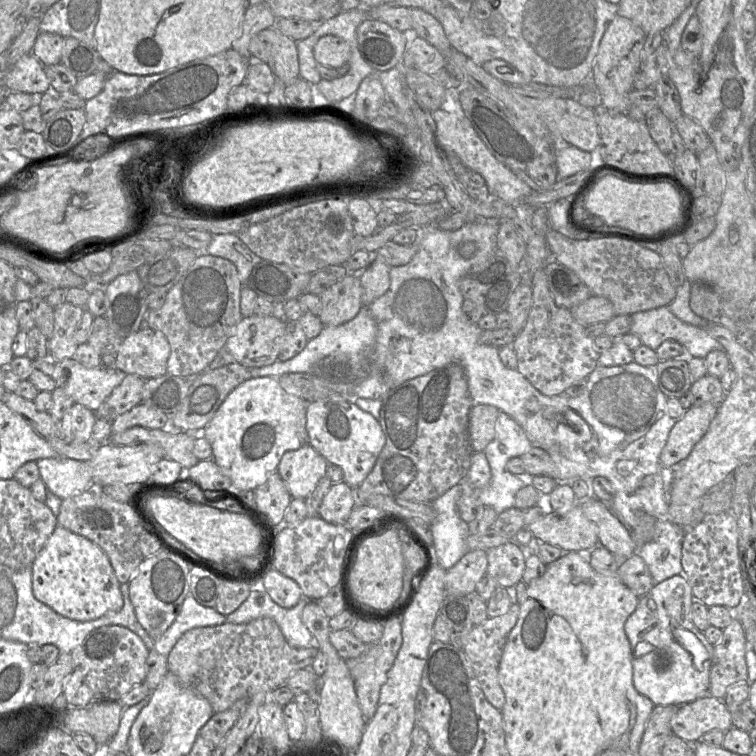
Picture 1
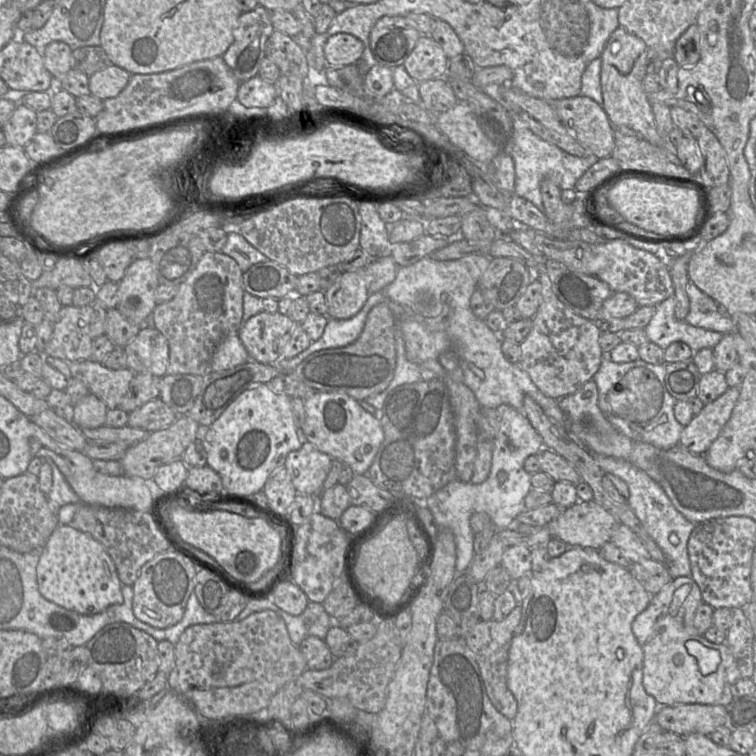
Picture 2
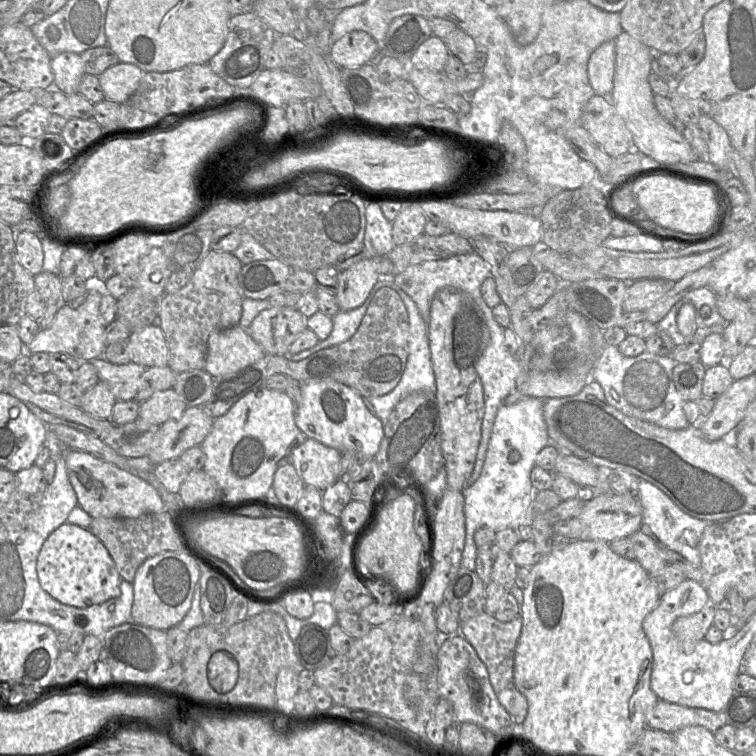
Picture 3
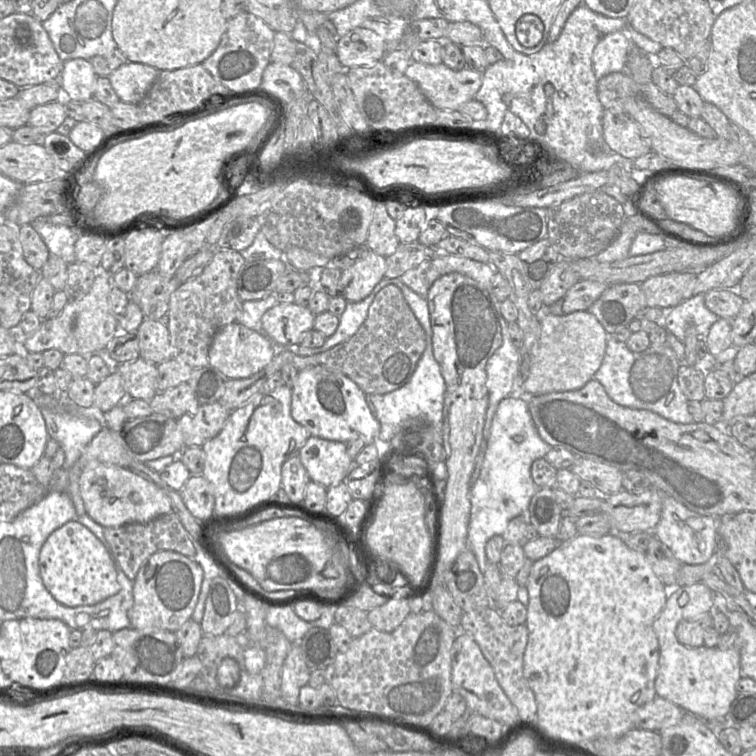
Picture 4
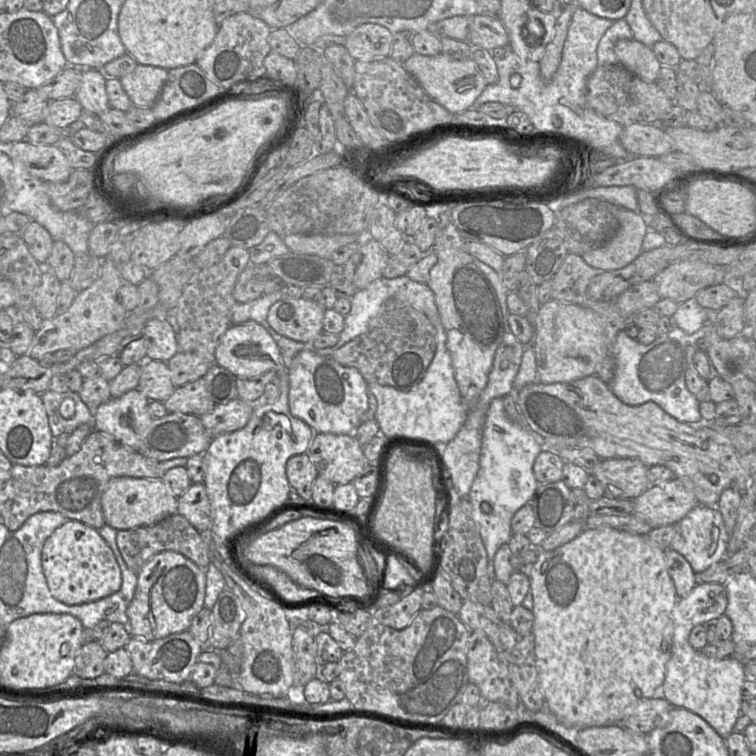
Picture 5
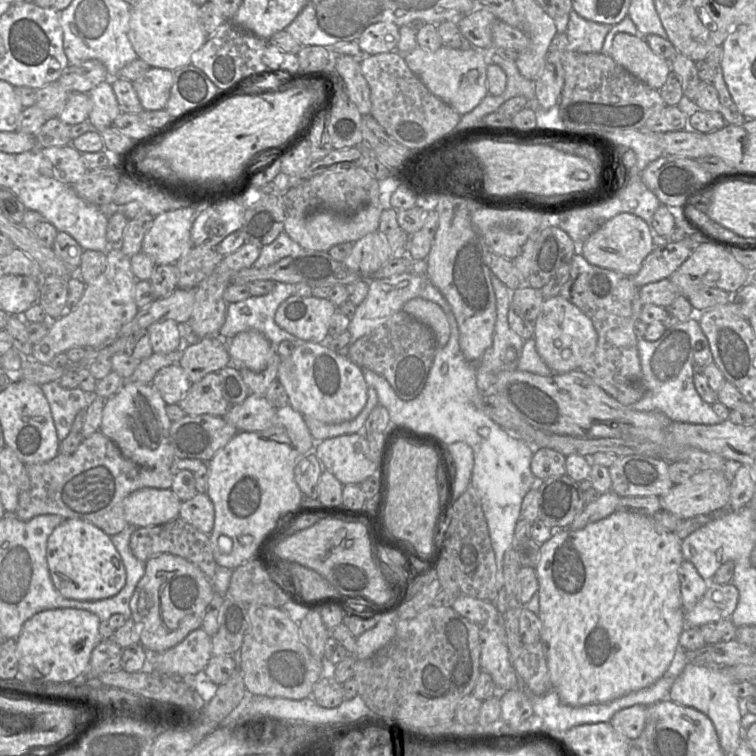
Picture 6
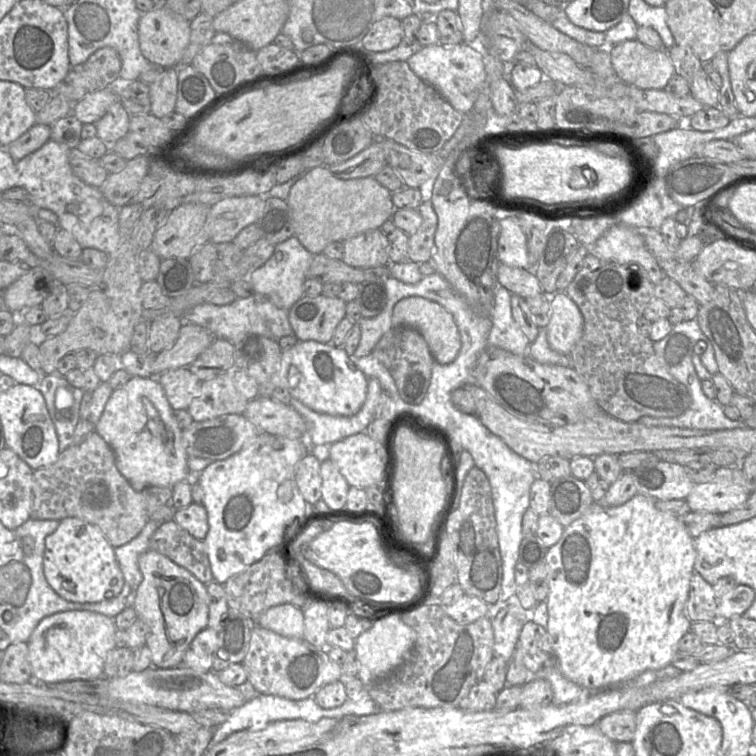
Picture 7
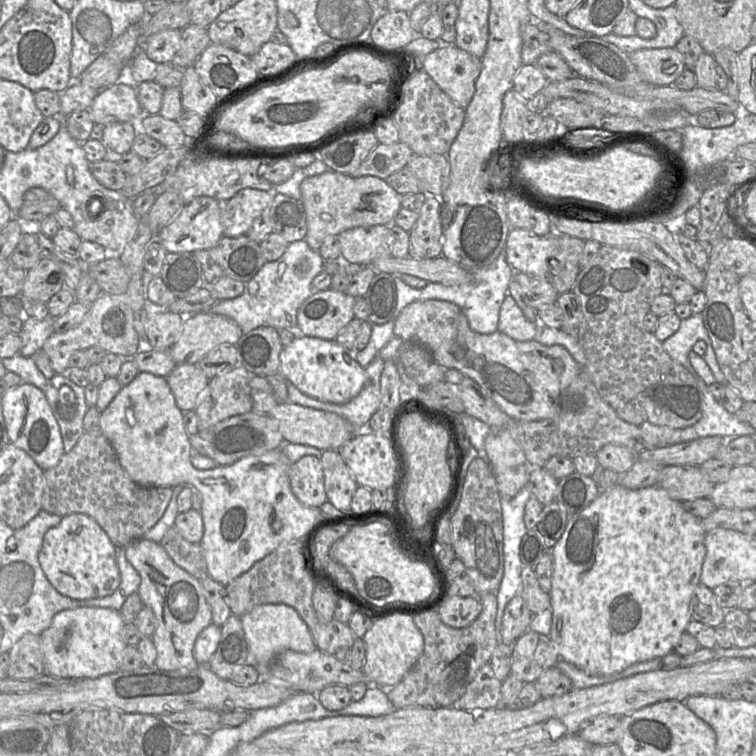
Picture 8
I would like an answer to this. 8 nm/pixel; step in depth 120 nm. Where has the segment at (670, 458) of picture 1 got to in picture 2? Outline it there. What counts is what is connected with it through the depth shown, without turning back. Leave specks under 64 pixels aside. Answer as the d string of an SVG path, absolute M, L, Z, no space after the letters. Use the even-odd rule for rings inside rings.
M741 386L729 387L721 396L706 404L690 423L684 426L679 444L693 454L703 455L730 419L739 398Z

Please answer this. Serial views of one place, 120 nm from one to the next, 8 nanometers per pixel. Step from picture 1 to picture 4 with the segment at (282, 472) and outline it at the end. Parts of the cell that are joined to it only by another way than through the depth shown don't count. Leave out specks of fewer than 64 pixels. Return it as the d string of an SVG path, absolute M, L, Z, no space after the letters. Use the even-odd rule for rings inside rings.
M310 436L307 439L299 451L299 458L311 481L326 488L336 486L344 481L354 466L354 461L348 455L346 443L325 440L316 436Z

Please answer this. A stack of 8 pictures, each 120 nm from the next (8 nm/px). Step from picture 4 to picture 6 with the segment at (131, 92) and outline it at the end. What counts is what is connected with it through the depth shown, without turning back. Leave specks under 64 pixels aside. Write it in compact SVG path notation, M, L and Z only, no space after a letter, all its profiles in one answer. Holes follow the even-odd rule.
M150 67L132 84L144 110L163 110L173 84L173 71Z

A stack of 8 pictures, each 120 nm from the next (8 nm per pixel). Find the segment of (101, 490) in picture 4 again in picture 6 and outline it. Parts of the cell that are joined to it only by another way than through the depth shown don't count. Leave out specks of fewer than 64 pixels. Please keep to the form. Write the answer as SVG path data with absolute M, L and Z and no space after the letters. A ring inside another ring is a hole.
M143 488L124 500L124 516L135 528L164 525L179 517L181 503L171 489Z

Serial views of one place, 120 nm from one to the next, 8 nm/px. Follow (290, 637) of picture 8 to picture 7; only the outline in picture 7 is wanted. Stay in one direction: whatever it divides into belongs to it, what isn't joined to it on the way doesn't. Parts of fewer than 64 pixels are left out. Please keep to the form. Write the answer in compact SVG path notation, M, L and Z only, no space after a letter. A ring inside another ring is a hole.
M293 604L273 606L252 621L253 626L259 625L285 637L304 639L303 611Z

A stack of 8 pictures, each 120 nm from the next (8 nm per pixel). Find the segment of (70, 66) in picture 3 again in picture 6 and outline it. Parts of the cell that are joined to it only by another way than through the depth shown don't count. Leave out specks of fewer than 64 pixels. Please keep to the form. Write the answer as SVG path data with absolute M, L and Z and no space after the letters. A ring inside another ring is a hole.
M111 79L101 82L89 92L89 96L92 100L92 110L88 122L92 129L100 131L113 126L114 120L121 111L112 89Z

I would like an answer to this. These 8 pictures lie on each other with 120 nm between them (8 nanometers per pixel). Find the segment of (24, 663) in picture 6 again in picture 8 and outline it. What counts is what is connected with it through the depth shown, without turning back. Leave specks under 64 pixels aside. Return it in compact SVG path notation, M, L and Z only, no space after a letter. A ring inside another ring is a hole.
M84 607L57 613L51 625L39 635L45 674L65 679L96 679L117 672L127 646L122 639L124 626L120 611L111 608Z

